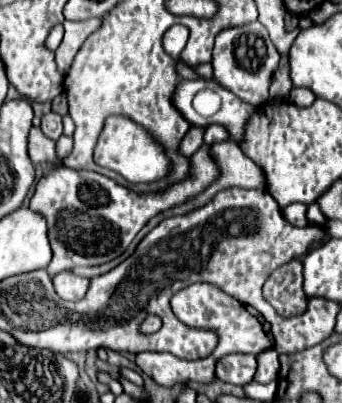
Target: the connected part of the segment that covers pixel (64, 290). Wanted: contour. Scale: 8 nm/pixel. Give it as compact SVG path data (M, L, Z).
M71 271L57 273L51 279L53 279L53 285L55 285L55 293L61 299L67 299L67 301L77 301L77 299L85 297L85 293L89 289L89 279L79 277Z

